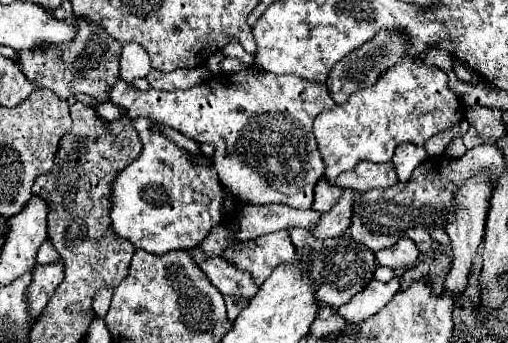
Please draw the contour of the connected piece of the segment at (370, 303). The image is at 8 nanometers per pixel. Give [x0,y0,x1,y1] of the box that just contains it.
[338,279,398,323]

